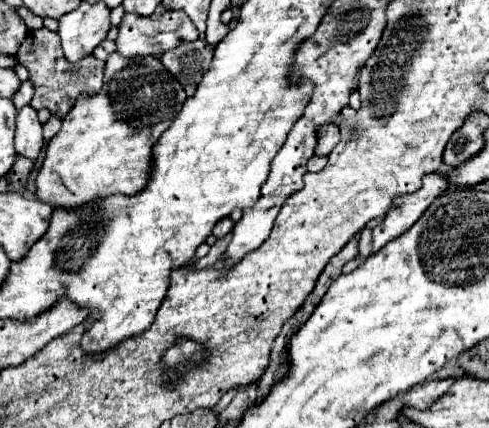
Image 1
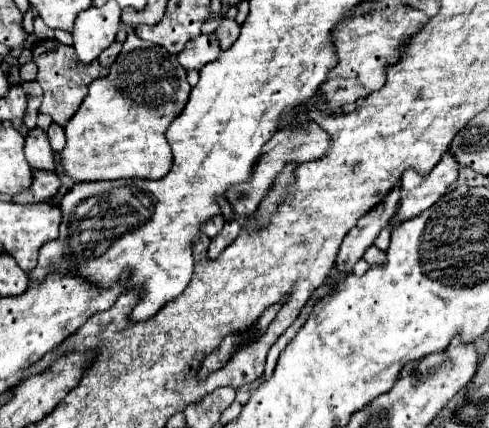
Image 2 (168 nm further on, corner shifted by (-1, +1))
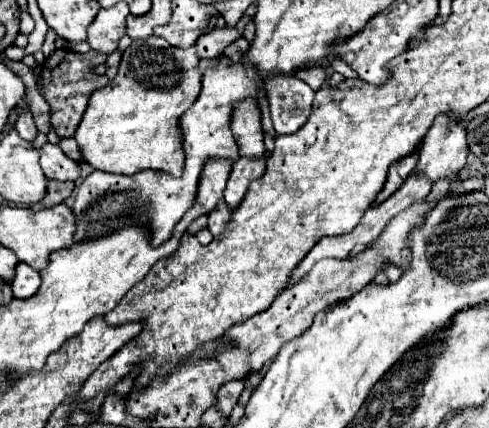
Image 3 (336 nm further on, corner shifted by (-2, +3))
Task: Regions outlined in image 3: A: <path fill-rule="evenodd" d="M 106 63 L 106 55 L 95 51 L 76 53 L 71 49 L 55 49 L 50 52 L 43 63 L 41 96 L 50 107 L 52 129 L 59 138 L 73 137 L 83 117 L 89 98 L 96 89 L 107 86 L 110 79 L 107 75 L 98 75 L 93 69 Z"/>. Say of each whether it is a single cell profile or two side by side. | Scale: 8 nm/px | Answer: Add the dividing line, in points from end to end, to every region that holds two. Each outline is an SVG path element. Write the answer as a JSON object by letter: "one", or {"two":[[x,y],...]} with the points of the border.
{"A":"one"}

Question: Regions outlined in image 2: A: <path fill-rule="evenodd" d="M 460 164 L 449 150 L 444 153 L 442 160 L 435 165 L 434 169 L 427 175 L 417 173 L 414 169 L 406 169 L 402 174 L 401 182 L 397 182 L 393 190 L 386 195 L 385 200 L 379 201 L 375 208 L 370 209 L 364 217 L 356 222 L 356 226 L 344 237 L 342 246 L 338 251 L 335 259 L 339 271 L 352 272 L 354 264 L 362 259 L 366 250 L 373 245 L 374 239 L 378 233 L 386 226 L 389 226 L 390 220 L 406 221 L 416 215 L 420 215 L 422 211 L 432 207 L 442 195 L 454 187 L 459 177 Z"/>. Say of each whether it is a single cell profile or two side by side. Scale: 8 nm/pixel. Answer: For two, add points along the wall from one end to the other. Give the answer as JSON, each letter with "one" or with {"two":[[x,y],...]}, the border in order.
{"A":{"two":[[401,182],[398,201],[393,219]]}}

